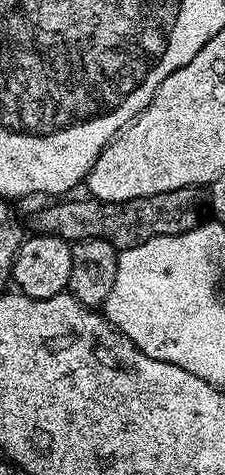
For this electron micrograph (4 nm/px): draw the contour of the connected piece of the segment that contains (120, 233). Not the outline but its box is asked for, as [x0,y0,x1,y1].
[32,187,203,252]

